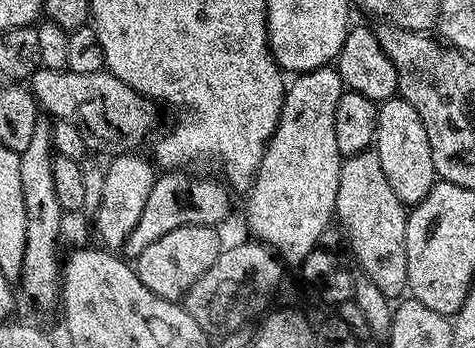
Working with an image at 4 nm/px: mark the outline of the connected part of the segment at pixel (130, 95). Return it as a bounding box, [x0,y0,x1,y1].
[29,68,156,148]

